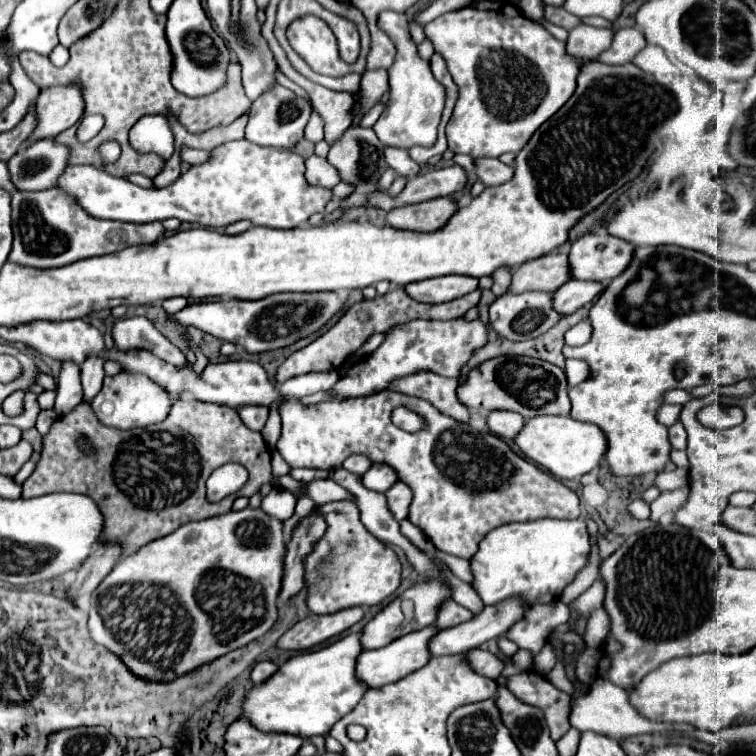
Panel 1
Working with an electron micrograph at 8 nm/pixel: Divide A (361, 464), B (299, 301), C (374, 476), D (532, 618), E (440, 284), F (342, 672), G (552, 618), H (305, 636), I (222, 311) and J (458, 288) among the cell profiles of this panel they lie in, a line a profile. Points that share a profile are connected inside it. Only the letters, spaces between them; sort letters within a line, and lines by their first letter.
A
B I
C
D G
E J
F
H

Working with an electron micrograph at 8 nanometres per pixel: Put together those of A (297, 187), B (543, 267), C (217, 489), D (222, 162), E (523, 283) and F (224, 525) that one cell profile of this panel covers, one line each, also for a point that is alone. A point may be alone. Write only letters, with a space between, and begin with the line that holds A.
A D
B E
C
F

